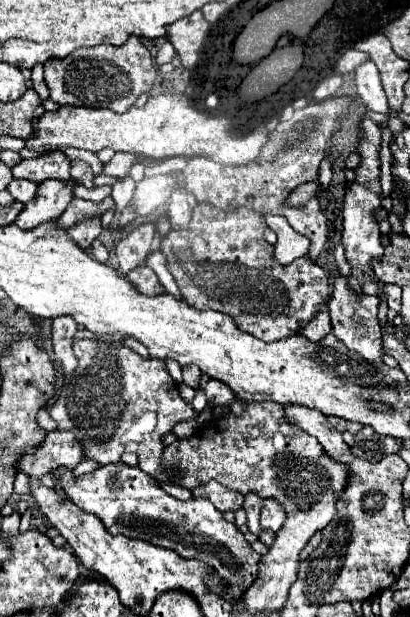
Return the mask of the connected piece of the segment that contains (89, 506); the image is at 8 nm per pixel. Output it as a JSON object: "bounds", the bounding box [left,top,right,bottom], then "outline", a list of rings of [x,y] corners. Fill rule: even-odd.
{"bounds":[49,462,261,600],"outline":[[[123,462],[107,464],[81,476],[67,466],[55,468],[49,474],[55,476],[55,484],[65,490],[71,502],[85,512],[97,514],[113,536],[123,534],[127,538],[145,540],[173,550],[187,560],[203,560],[213,568],[213,572],[205,576],[205,584],[213,594],[235,600],[257,580],[261,556],[251,548],[237,524],[225,520],[225,516],[209,500],[177,500],[163,490],[159,480],[141,472],[141,468]]]}

